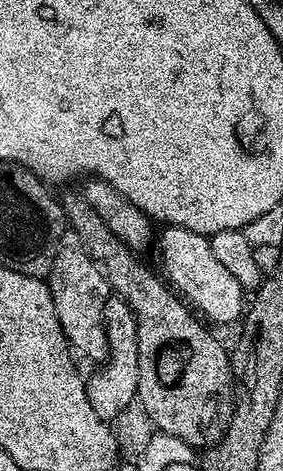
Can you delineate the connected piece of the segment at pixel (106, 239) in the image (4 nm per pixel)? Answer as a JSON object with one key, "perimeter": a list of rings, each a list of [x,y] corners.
{"perimeter":[[[81,192],[61,194],[60,204],[69,232],[78,236],[84,251],[88,251],[100,275],[110,284],[111,294],[124,299],[134,312],[138,340],[138,405],[150,417],[157,432],[176,435],[176,439],[195,447],[217,445],[232,420],[235,402],[228,349],[205,329],[207,326],[157,272],[154,274],[148,266],[138,262],[139,254],[135,250],[108,231],[104,219],[92,211]]]}

